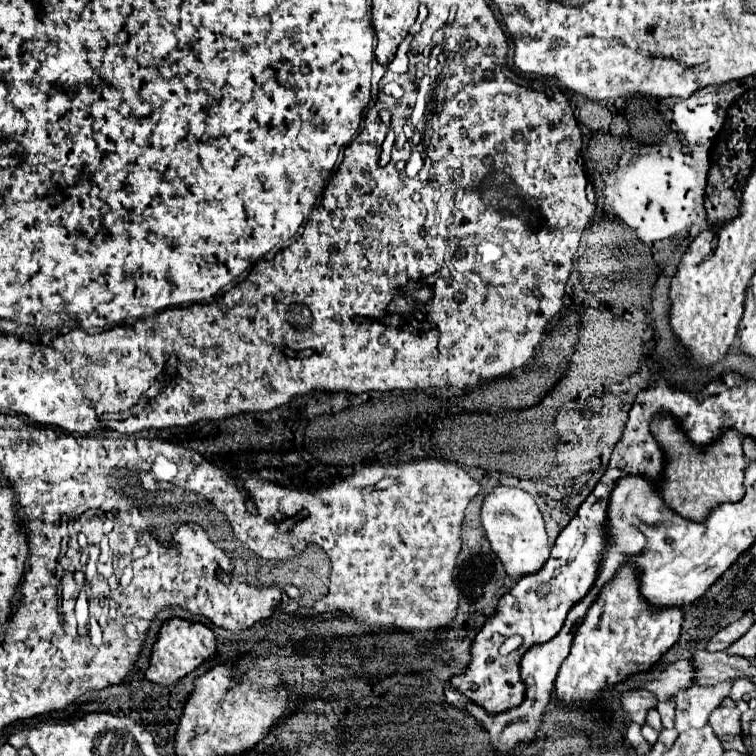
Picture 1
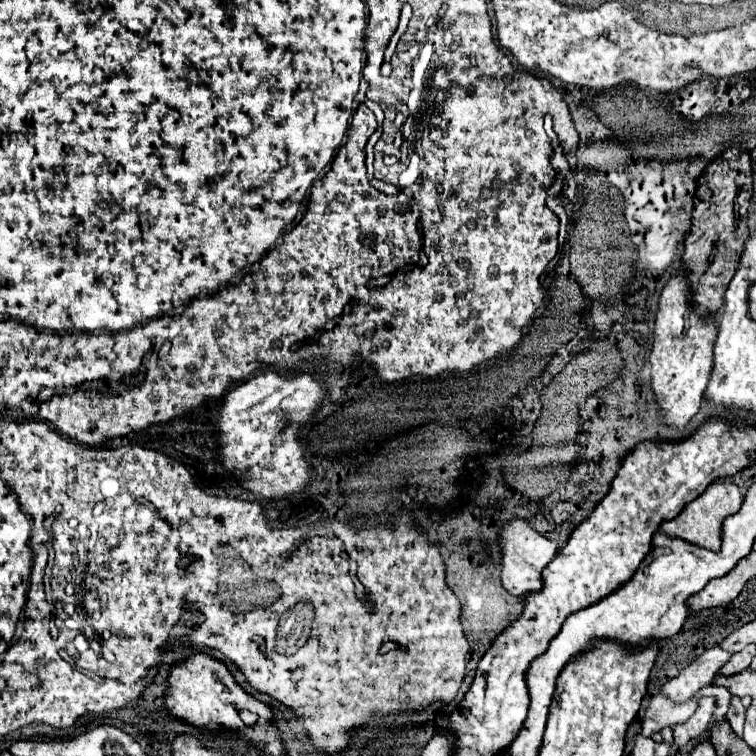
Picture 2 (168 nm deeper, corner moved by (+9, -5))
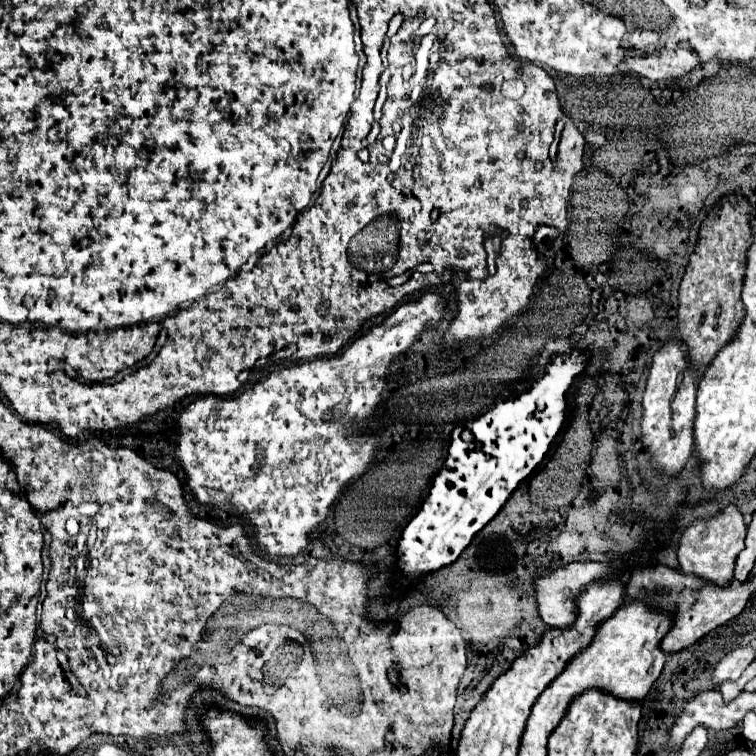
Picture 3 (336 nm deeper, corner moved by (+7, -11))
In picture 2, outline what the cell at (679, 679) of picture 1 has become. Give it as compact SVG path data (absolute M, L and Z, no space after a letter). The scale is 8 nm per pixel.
M712 647L712 649L704 651L696 661L692 661L688 667L684 667L674 679L664 683L660 687L660 695L668 697L670 701L676 701L676 703L684 703L684 701L692 699L702 687L712 683L714 675L720 671L720 667L728 659L730 659L730 653L720 647Z

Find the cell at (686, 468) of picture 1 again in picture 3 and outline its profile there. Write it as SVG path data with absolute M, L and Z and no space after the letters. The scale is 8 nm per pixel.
M728 505L724 513L720 513L720 517L716 519L694 521L682 533L682 539L680 539L680 547L678 547L680 569L686 575L696 575L714 585L728 587L734 581L734 563L738 553L744 547L744 537L746 537L746 525L736 505Z

